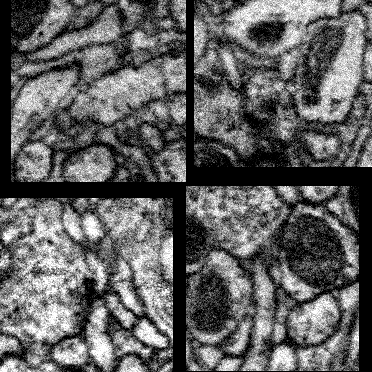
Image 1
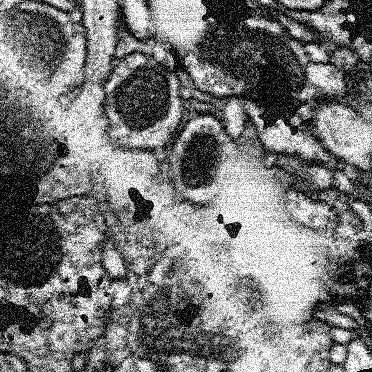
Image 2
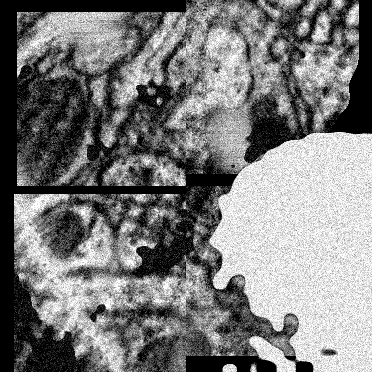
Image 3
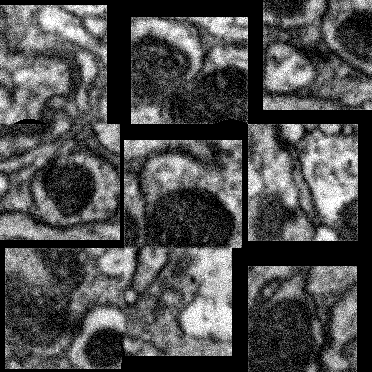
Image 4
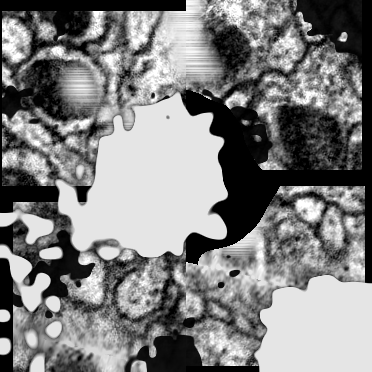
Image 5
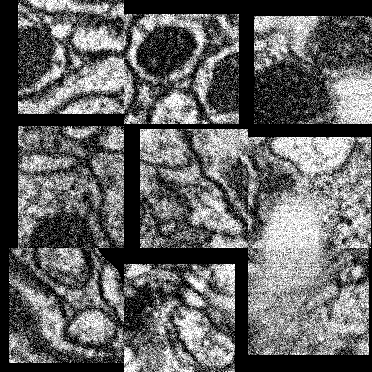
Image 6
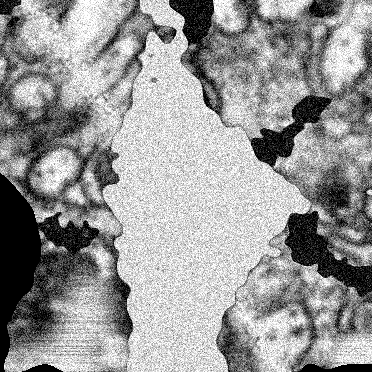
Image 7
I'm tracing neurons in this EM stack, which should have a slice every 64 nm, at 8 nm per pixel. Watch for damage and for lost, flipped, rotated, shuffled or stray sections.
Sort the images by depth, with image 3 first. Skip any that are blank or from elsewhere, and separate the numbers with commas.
3, 4, 2, 6, 5, 7, 1

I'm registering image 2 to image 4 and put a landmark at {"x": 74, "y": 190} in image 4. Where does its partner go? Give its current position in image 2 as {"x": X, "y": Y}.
{"x": 138, "y": 101}

